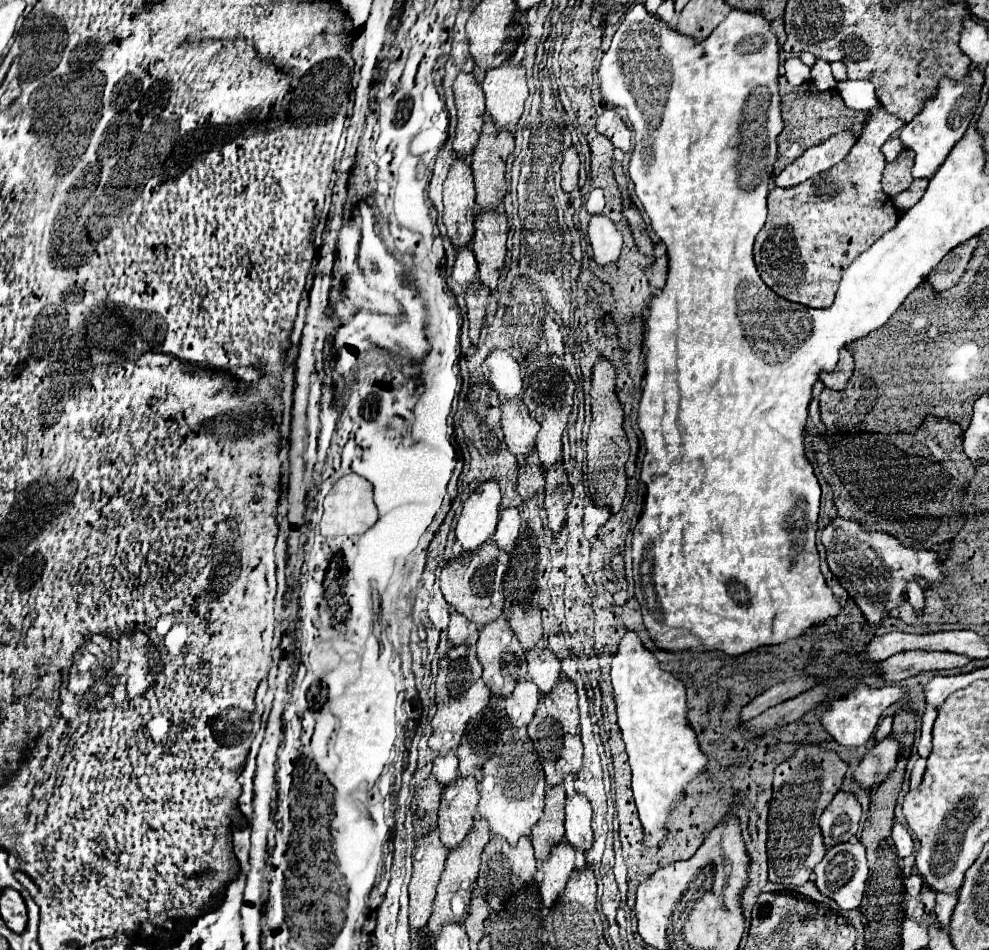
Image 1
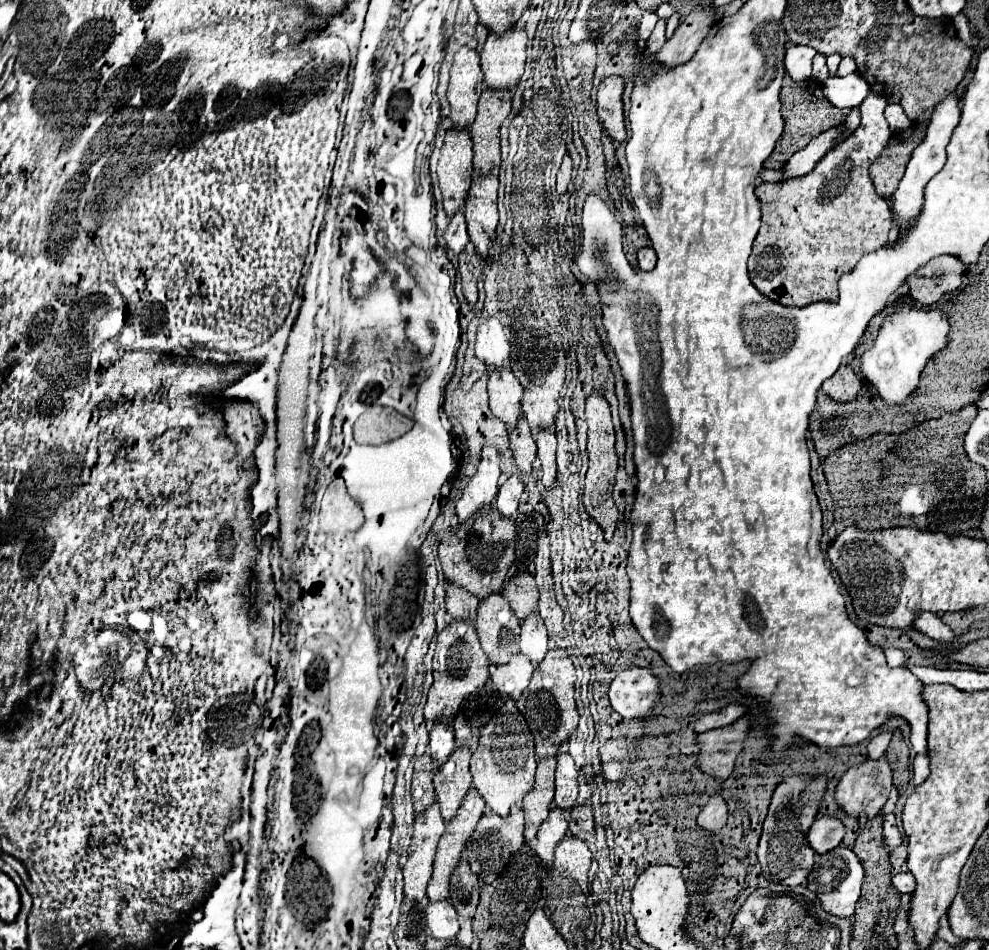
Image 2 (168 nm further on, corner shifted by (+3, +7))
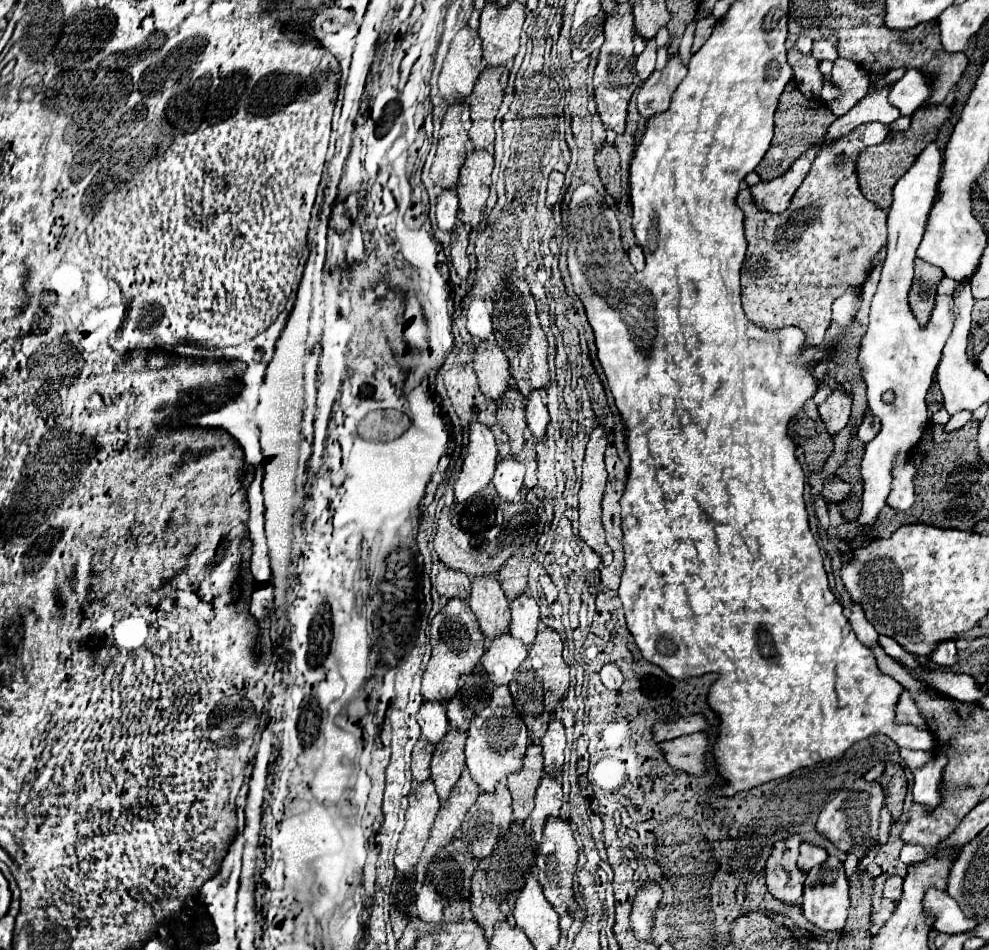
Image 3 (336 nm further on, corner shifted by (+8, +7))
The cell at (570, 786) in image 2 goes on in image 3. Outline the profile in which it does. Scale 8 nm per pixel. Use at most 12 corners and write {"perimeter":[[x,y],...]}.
{"perimeter":[[552,717],[540,745],[544,771],[562,775],[566,735]]}

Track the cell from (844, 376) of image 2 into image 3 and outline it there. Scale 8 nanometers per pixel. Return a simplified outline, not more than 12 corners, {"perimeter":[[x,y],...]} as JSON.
{"perimeter":[[832,391],[818,407],[830,435],[846,427],[852,397]]}

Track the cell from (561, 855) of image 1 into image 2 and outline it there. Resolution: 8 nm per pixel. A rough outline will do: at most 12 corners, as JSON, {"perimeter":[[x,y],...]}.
{"perimeter":[[553,811],[537,831],[537,855],[551,865],[567,835],[565,811]]}

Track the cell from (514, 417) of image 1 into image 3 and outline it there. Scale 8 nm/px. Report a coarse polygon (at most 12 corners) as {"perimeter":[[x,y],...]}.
{"perimeter":[[478,343],[480,391],[500,401],[510,387],[508,359],[496,343]]}

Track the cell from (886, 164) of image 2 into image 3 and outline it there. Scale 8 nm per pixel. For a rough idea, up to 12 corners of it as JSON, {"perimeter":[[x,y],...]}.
{"perimeter":[[930,105],[906,131],[864,149],[860,191],[888,209],[892,187],[936,139],[950,107]]}

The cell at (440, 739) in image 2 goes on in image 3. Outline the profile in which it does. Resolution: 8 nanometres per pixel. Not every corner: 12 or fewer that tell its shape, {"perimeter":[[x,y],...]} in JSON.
{"perimeter":[[424,703],[416,715],[432,745],[448,733],[444,703]]}

